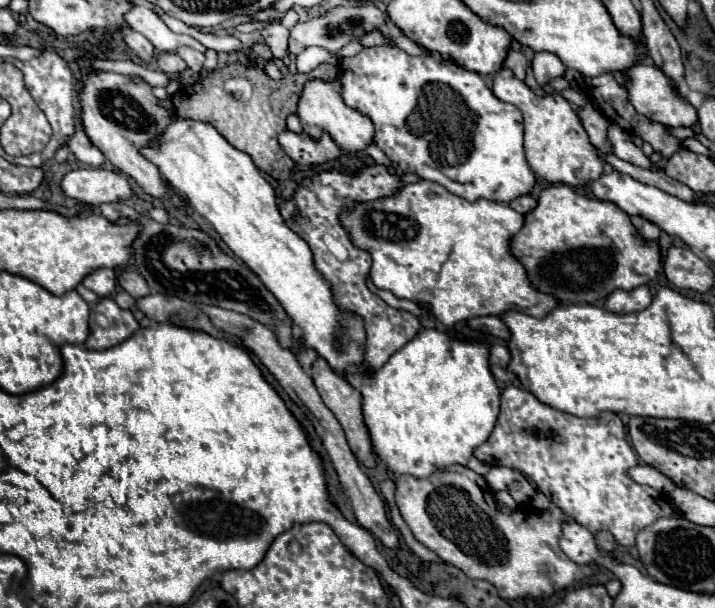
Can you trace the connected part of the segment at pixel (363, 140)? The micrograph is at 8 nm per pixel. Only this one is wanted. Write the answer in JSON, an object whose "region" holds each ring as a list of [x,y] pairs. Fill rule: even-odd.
{"region":[[[339,76],[333,78],[333,80],[321,80],[321,78],[307,80],[305,86],[303,86],[303,94],[299,98],[297,116],[303,124],[303,130],[309,136],[319,138],[321,132],[327,130],[331,134],[331,138],[335,140],[335,144],[339,148],[345,148],[347,152],[365,150],[365,146],[373,140],[373,130],[375,128],[373,128],[371,118],[343,102],[343,98],[341,98],[341,78]]]}

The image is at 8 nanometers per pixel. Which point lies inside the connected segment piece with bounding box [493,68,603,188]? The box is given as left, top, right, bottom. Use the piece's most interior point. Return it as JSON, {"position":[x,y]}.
{"position":[557,147]}

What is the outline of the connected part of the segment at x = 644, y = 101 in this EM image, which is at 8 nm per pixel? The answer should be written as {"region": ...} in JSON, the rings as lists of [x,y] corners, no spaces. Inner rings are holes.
{"region":[[[637,64],[631,70],[627,70],[627,76],[629,76],[629,86],[627,86],[629,100],[639,114],[671,128],[697,124],[697,110],[693,108],[693,104],[683,94],[679,94],[679,90],[671,84],[671,78],[667,78],[657,66]]]}

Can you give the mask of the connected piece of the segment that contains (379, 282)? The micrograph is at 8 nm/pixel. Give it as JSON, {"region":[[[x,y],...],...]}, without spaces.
{"region":[[[421,180],[415,184],[405,184],[395,196],[375,202],[361,202],[341,220],[355,244],[371,252],[371,282],[377,288],[391,290],[397,298],[427,304],[433,316],[447,328],[453,328],[455,324],[475,316],[501,316],[505,312],[523,312],[543,318],[561,304],[559,298],[539,292],[527,278],[525,266],[513,256],[511,238],[523,228],[525,216],[507,204],[491,200],[469,202],[451,194],[437,182]]]}

